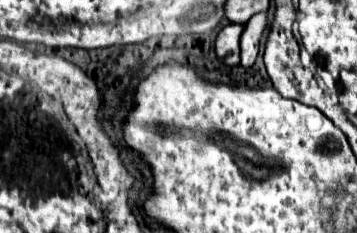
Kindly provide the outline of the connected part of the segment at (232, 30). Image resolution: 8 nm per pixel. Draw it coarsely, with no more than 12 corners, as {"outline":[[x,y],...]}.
{"outline":[[240,24],[224,26],[214,42],[218,60],[240,64]]}

